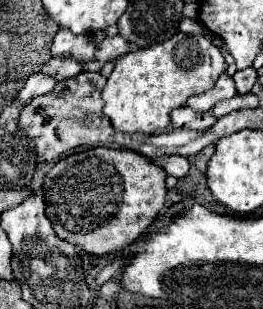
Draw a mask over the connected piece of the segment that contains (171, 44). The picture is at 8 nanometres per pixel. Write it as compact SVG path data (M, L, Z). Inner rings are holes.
M177 32L167 42L129 52L115 60L115 68L103 88L103 114L117 132L161 134L171 124L169 112L185 106L189 96L211 90L225 70L225 58L209 38Z

